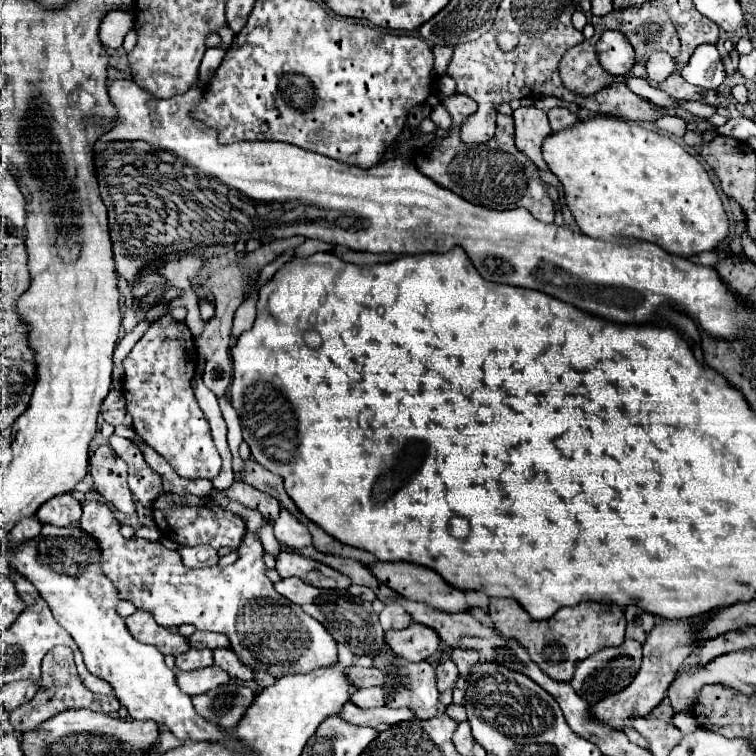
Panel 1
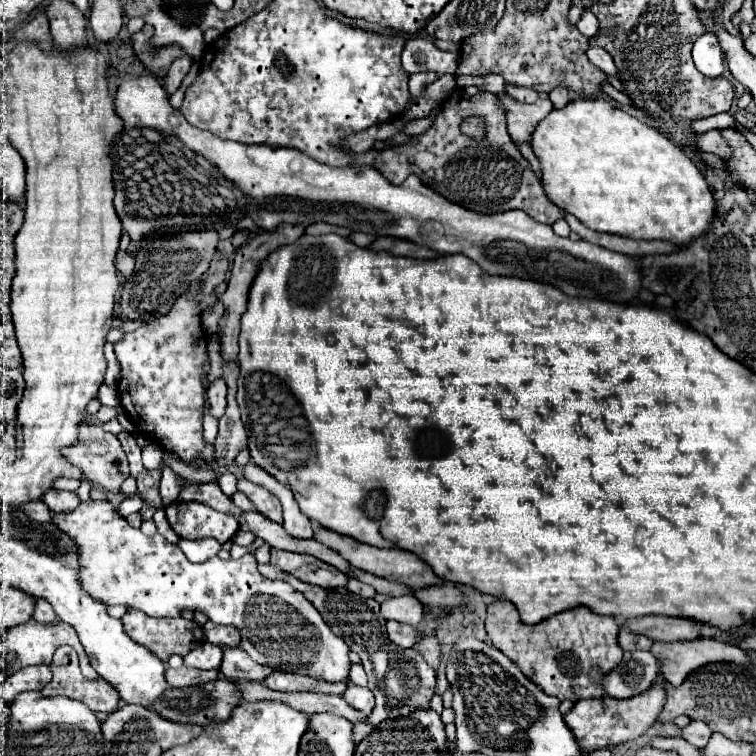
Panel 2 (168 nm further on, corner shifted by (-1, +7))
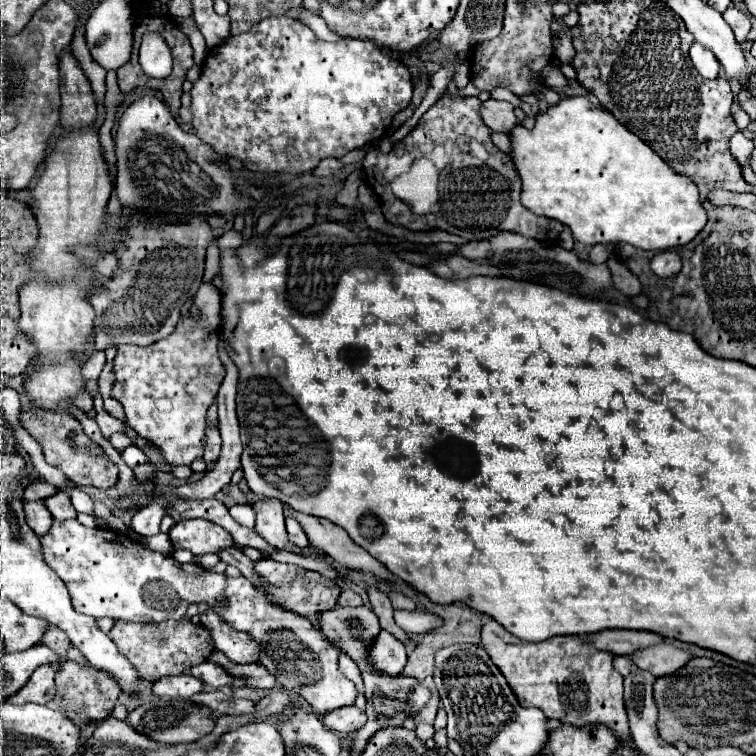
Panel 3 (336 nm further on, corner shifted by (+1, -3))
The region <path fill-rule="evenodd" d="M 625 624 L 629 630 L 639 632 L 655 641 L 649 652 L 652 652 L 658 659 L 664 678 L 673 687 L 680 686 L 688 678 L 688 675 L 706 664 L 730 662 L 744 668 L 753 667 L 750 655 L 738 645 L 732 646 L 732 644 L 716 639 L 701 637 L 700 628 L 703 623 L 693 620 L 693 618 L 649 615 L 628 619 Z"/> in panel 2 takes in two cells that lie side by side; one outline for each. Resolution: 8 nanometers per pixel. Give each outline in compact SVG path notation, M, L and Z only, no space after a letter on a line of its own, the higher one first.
M649 615L628 619L625 624L629 630L639 632L658 642L681 642L701 638L700 623L693 618Z
M701 637L695 638L694 640L672 643L655 641L649 652L652 652L658 659L659 665L662 666L661 671L664 673L664 678L667 680L667 683L673 687L680 686L684 683L686 678L688 678L688 675L706 664L730 662L744 668L753 667L752 660L750 659L750 655L747 654L747 651L739 648L738 645L732 646L732 644L720 642L711 638Z

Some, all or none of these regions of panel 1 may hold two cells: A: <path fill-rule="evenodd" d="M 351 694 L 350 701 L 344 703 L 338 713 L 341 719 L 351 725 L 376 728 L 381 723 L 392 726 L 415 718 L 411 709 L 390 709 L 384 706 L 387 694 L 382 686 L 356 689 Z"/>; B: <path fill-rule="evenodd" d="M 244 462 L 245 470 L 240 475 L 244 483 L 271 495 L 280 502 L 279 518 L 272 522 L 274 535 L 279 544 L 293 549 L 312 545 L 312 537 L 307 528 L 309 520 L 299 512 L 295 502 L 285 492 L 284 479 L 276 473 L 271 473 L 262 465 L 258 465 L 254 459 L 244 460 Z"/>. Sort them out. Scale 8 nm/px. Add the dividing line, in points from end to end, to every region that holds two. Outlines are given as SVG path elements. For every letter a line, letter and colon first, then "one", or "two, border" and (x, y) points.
A: two, border (349, 701), (360, 708), (383, 706)
B: two, border (280, 504), (293, 514), (306, 525)

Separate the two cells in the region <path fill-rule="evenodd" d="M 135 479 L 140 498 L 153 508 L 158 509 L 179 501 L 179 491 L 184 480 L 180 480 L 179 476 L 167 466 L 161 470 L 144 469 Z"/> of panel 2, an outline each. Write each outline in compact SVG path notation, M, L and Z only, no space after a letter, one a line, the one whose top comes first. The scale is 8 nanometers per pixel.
M167 466L161 468L159 492L162 497L163 507L179 501L179 491L181 491L183 482L184 480L180 480L179 476Z
M142 470L135 478L138 483L137 493L144 503L153 506L153 508L163 507L162 497L159 492L159 485L161 481L161 470Z

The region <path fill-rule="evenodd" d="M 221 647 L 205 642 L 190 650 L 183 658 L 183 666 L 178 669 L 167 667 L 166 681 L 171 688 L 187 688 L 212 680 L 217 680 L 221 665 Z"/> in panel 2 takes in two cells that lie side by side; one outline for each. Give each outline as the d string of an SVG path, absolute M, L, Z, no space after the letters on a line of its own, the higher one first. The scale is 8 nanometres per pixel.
M205 642L190 650L183 658L185 666L200 670L220 669L221 647L216 644Z
M183 665L178 669L167 667L165 670L166 681L171 688L187 688L212 680L217 680L219 669L200 670Z

